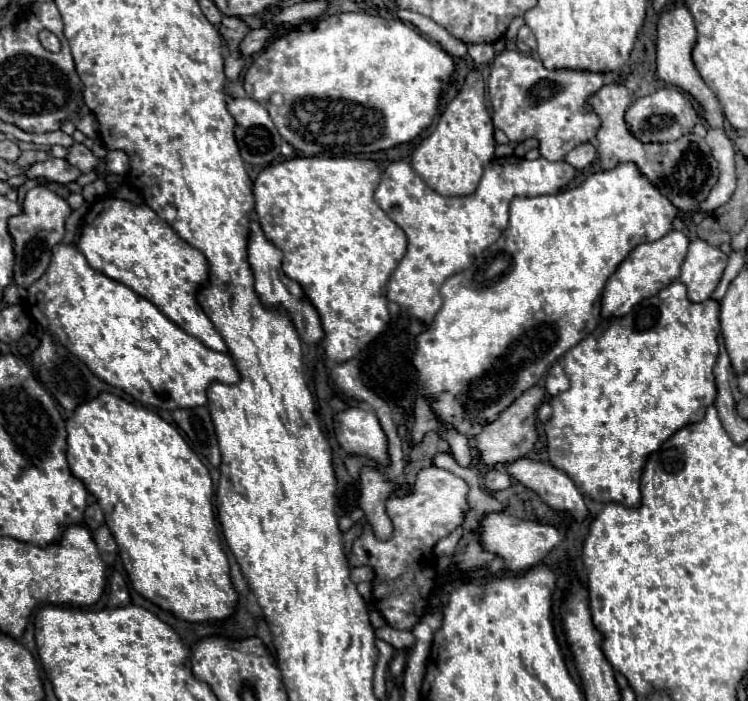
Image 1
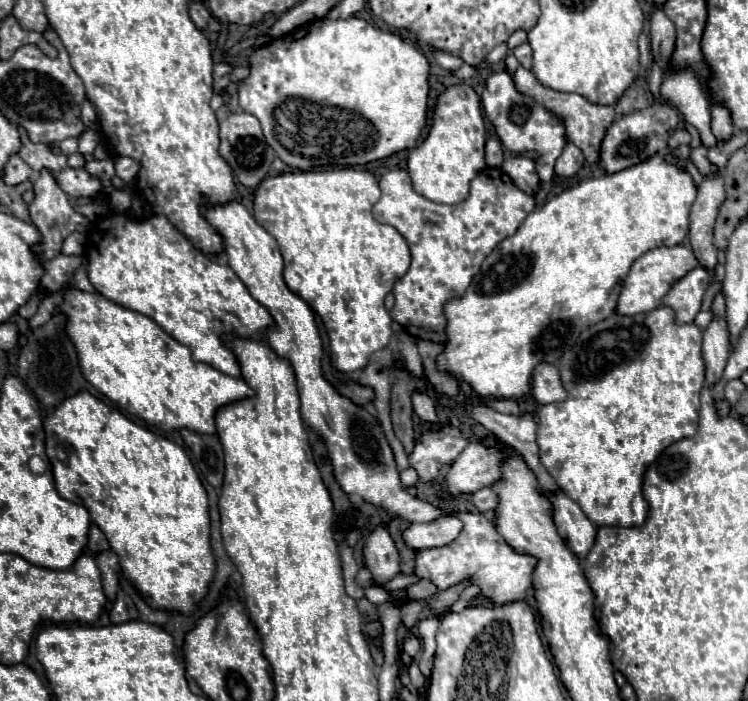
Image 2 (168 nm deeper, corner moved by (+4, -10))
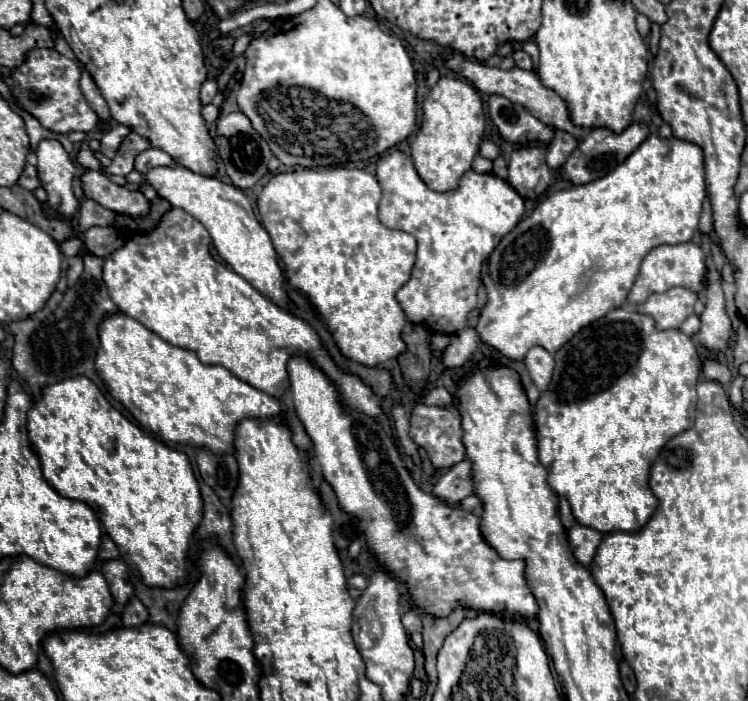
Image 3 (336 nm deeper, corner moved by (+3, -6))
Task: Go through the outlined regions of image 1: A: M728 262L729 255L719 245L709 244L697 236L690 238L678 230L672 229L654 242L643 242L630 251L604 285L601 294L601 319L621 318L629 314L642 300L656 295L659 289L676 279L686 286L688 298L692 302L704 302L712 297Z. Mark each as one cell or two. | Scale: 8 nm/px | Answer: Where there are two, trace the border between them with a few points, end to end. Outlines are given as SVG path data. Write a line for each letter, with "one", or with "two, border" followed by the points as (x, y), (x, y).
A: two, border (690, 238), (686, 255), (680, 266), (679, 278)

